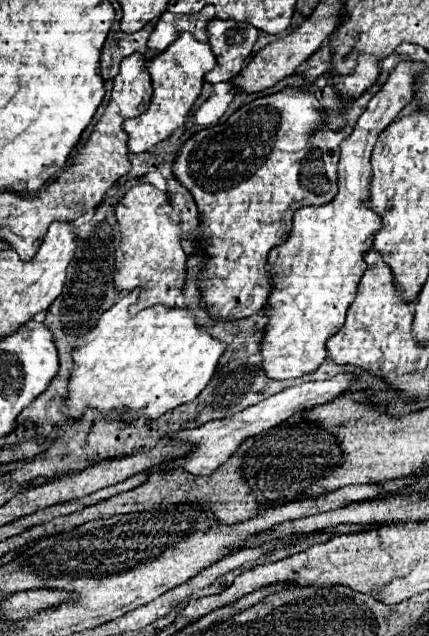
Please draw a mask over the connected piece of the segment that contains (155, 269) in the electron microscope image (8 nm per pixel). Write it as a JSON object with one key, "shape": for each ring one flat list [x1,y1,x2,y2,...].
{"shape":[[141,179,131,189,127,189,121,201,115,205,115,215,121,227,115,287,121,291,133,291,135,287,141,287,143,291,135,307,131,307,131,313,137,313,157,303,173,307,175,299,183,293,187,279,187,253,181,245,181,223,171,221,171,211,173,209,169,205,169,195,165,191,155,191,151,183,145,183]]}

